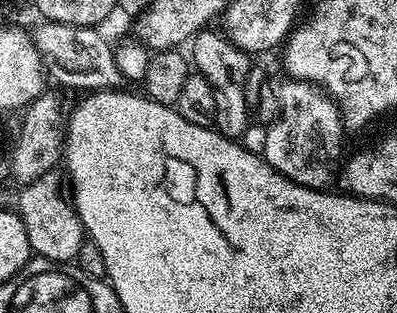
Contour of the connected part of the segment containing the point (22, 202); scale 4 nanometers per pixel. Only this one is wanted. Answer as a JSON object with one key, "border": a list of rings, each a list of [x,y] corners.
{"border":[[[58,169],[50,170],[45,176],[26,183],[17,194],[17,213],[25,224],[27,239],[32,251],[38,257],[47,258],[51,262],[71,264],[78,259],[79,249],[85,241],[83,221],[75,210],[75,203],[69,197],[65,178]]]}

